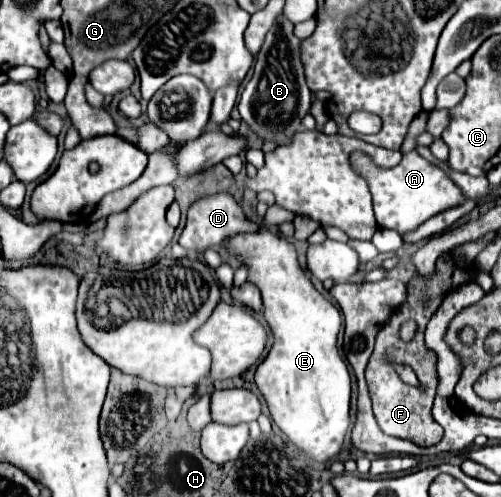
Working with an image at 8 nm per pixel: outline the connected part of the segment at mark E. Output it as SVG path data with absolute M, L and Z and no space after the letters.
M268 231L242 233L226 241L226 247L230 253L238 255L244 265L248 265L250 269L248 281L258 285L258 289L262 291L264 317L274 335L274 345L268 357L256 369L256 385L268 403L274 423L284 435L288 435L288 441L310 459L318 463L326 463L342 451L344 435L350 429L352 381L348 367L338 355L338 347L336 347L342 317L338 309L326 297L322 297L312 285L312 281L304 275L296 259L296 249L284 237L276 237Z

